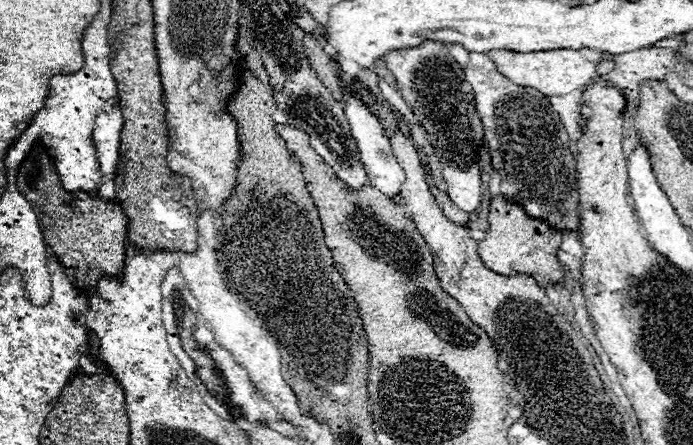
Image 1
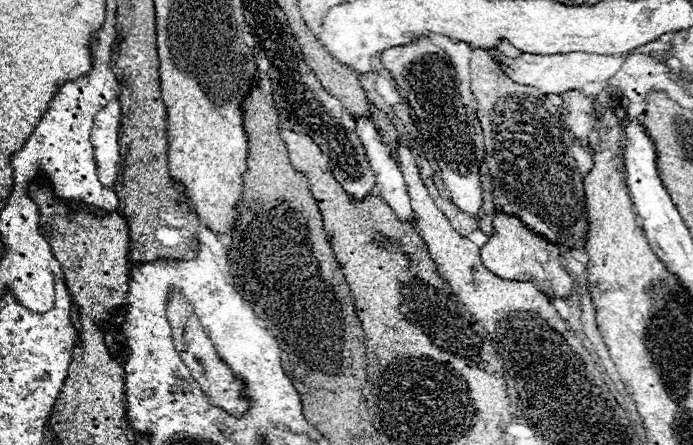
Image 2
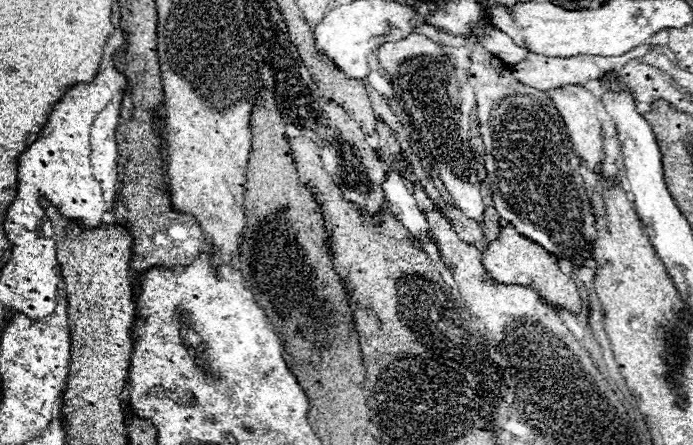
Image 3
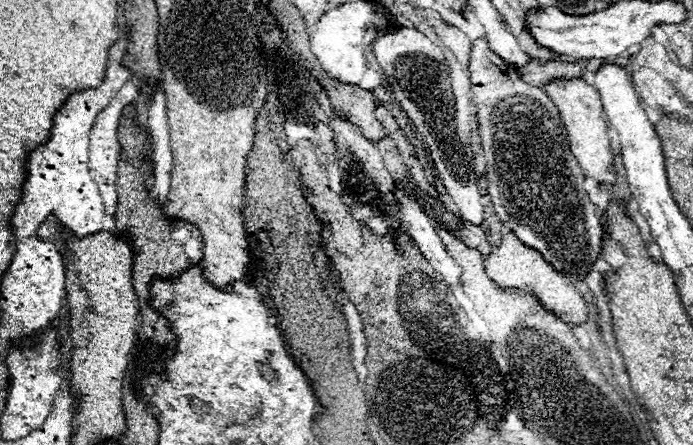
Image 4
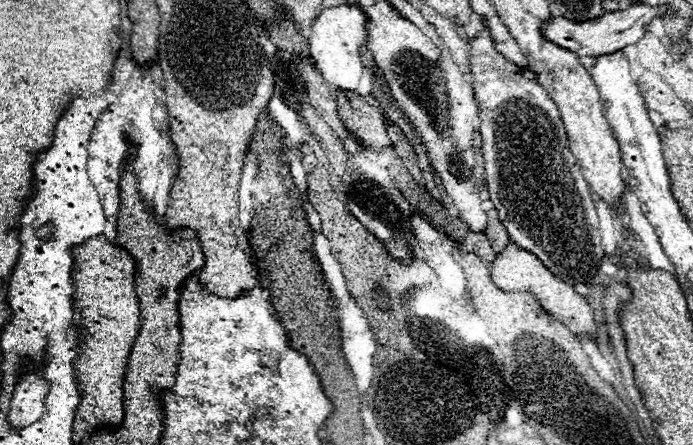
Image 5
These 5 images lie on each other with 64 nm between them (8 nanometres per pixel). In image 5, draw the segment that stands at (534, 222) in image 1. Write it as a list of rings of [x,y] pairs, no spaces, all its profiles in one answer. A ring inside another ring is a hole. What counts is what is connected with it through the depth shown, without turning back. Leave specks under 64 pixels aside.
[[[508,242],[506,248],[496,254],[496,260],[490,262],[490,278],[494,280],[494,284],[502,290],[508,292],[530,292],[536,296],[536,300],[540,302],[540,306],[550,312],[550,316],[554,316],[556,320],[564,322],[574,334],[580,332],[594,332],[596,324],[594,324],[594,312],[588,306],[588,302],[566,282],[558,280],[532,252],[518,248],[514,242]]]

